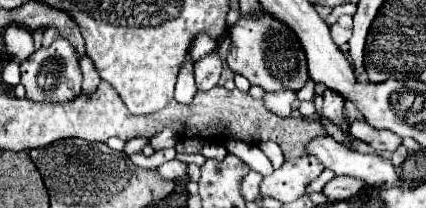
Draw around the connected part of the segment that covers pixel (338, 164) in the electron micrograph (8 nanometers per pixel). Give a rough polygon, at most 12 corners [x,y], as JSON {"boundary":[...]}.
{"boundary":[[332,136],[306,144],[324,168],[368,186],[402,186],[390,160],[352,152]]}

